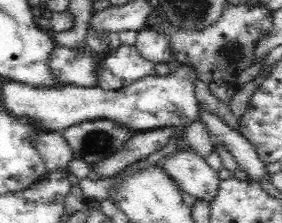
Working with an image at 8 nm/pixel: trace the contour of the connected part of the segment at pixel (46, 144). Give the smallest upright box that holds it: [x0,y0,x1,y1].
[34,131,74,174]

